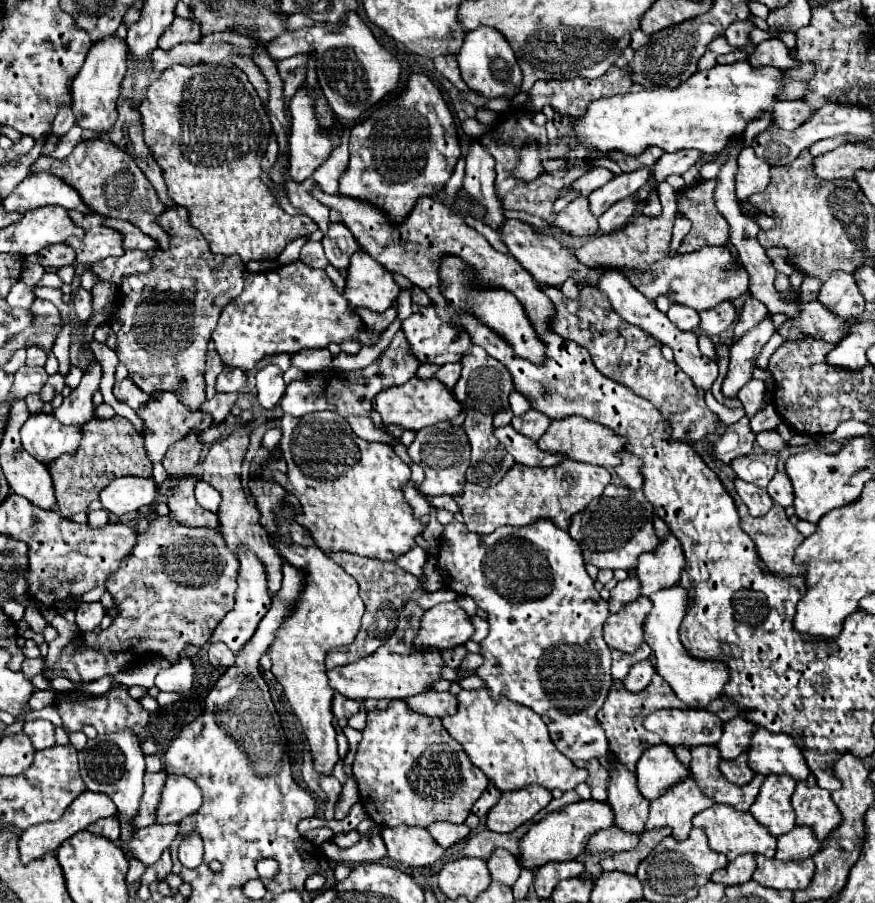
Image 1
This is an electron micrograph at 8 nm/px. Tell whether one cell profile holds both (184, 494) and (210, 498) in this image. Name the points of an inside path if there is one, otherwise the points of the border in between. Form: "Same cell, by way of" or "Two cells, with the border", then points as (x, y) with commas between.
Two cells, with the border (198, 478), (197, 483), (195, 484), (196, 501), (199, 503), (199, 506), (202, 506), (204, 509), (207, 509), (208, 511), (217, 512)

